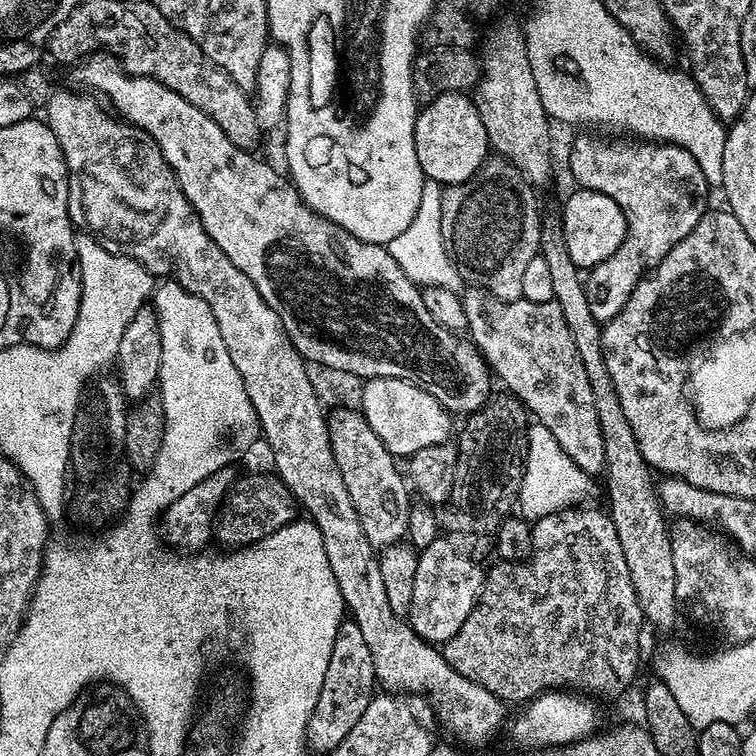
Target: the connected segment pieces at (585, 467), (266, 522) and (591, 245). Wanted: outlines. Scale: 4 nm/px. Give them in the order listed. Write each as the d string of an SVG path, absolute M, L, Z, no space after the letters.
M472 286L468 293L463 293L464 309L466 310L466 322L468 323L466 332L477 350L484 355L489 369L505 384L503 386L509 393L515 396L526 407L527 411L542 426L546 426L546 430L550 430L550 434L554 434L554 438L558 438L558 446L566 454L570 454L570 458L574 462L574 466L578 466L587 476L596 478L604 471L604 451L602 450L602 430L598 426L598 413L594 411L594 390L590 390L590 378L586 378L586 370L582 366L582 358L578 358L578 350L574 347L574 338L570 334L570 326L566 326L566 314L562 314L562 306L558 306L555 300L550 302L530 302L523 298L519 300L499 300L494 298L494 294L490 294L484 288Z
M248 476L245 480L237 479L224 497L222 515L214 536L217 541L220 539L225 544L225 549L245 548L247 544L258 542L274 534L274 530L292 523L297 516L297 502L279 476Z
M577 187L563 204L560 217L564 223L564 245L570 253L570 262L574 262L577 269L590 270L598 266L598 262L606 262L606 258L610 258L610 254L614 254L614 250L618 250L618 246L622 246L628 236L622 206L618 206L614 198L598 194L598 190Z

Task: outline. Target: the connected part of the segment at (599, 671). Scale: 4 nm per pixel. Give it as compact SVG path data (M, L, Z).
M573 506L571 508L559 508L554 514L546 514L541 520L532 524L532 552L529 554L526 562L496 562L491 569L487 569L484 577L484 588L480 591L480 596L476 599L474 610L470 610L470 618L466 618L466 622L462 622L462 630L458 630L458 634L454 634L454 638L450 638L442 646L442 651L446 662L450 662L450 666L454 666L454 670L458 670L458 674L462 674L462 678L470 678L470 682L478 682L478 686L482 686L486 690L490 690L490 694L494 694L499 700L511 702L511 700L520 700L519 702L531 702L534 697L541 696L543 692L549 690L571 690L581 694L587 694L592 698L601 698L600 696L620 696L632 683L636 680L636 671L640 668L640 631L646 628L644 619L644 611L638 602L638 594L634 594L634 582L630 582L630 570L626 566L626 554L622 554L622 542L618 542L618 530L614 530L614 522L611 515L607 511L604 512L600 508L584 508L588 506Z

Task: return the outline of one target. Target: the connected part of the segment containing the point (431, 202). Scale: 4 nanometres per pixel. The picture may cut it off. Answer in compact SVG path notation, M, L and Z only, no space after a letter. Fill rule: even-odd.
M426 182L422 186L422 202L418 202L418 214L414 214L414 222L410 222L410 226L406 226L406 230L402 230L402 234L398 234L398 238L394 238L387 244L388 253L394 258L394 262L398 262L398 266L413 284L417 286L435 286L437 288L447 287L448 280L452 280L458 276L458 269L451 256L448 255L448 248L444 244L442 238L442 194L444 188L439 184Z

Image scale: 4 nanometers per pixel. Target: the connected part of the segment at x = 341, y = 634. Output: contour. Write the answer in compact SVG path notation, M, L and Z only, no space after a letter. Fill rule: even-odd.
M346 618L338 626L338 634L334 634L330 666L326 666L326 678L322 678L322 694L318 694L318 702L314 702L314 710L308 719L305 745L313 753L332 753L334 746L338 746L338 742L342 742L342 738L346 738L346 734L350 734L350 729L358 723L358 718L362 718L377 688L374 658L370 658L370 649L366 647L362 630L358 630L351 618Z

